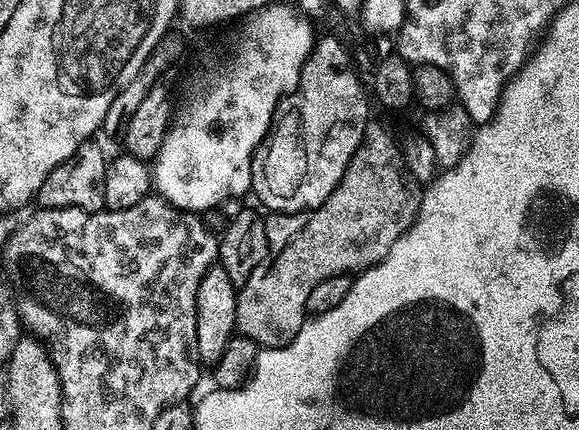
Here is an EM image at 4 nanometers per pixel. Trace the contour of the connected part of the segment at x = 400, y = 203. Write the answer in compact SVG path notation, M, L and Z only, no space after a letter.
M375 121L368 122L361 137L361 145L357 145L357 153L353 153L341 181L320 207L314 207L312 211L271 213L266 216L267 255L261 265L253 269L249 281L238 288L235 296L238 334L251 339L260 348L284 347L293 341L295 334L304 325L309 293L313 293L314 287L321 285L325 277L358 273L372 267L374 263L380 263L396 241L414 225L419 216L420 198L421 187L411 176L404 152L399 143L395 144L390 129Z

